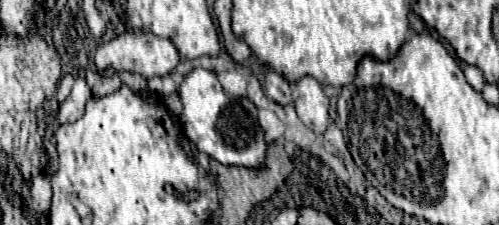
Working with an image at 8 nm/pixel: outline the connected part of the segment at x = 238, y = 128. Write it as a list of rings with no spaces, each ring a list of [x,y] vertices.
[[[195,68],[183,78],[179,98],[183,102],[181,128],[199,152],[229,166],[259,168],[265,164],[265,132],[257,122],[257,108],[249,98],[227,96],[215,72],[205,68]]]

